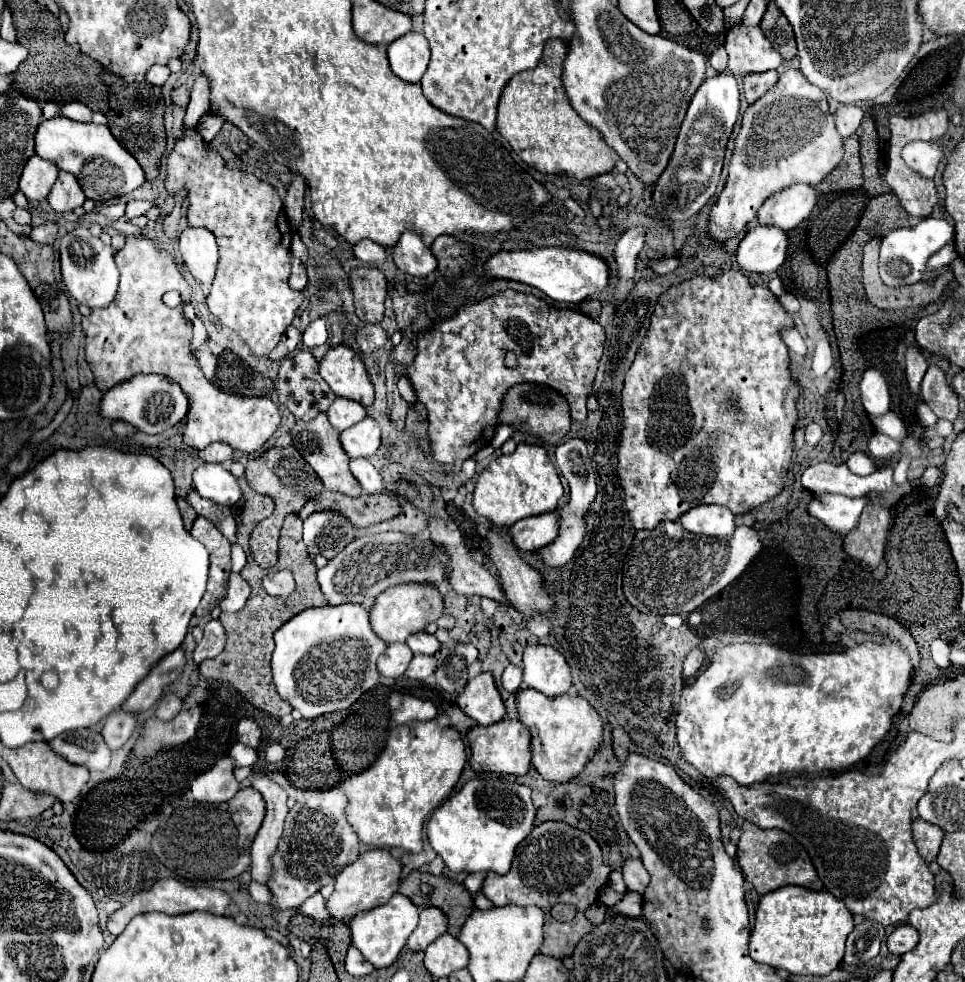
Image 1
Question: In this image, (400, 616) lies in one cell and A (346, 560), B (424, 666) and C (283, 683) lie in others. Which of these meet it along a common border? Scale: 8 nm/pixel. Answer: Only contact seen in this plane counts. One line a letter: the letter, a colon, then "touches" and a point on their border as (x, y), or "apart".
A: touches (408, 583)
B: apart
C: touches (374, 631)

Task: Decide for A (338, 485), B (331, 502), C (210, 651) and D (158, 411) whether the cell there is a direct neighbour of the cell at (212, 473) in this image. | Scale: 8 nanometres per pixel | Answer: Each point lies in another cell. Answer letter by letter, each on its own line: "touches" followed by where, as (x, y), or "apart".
A: apart
B: apart
C: apart
D: apart

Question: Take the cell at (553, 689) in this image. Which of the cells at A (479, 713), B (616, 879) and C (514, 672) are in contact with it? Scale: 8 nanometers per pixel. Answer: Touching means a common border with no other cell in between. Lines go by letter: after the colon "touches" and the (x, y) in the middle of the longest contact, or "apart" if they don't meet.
A: apart
B: apart
C: touches (522, 676)

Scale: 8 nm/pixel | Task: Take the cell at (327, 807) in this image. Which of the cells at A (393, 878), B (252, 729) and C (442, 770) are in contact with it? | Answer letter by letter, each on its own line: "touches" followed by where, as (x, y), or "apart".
A: touches (345, 867)
B: apart
C: touches (344, 810)

